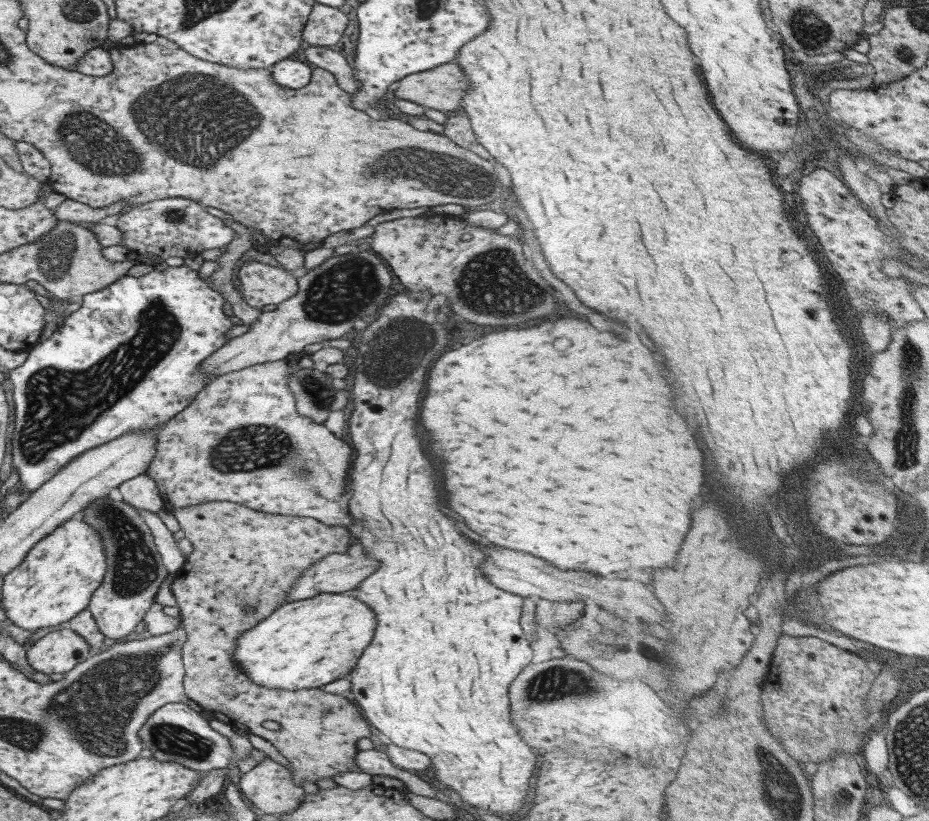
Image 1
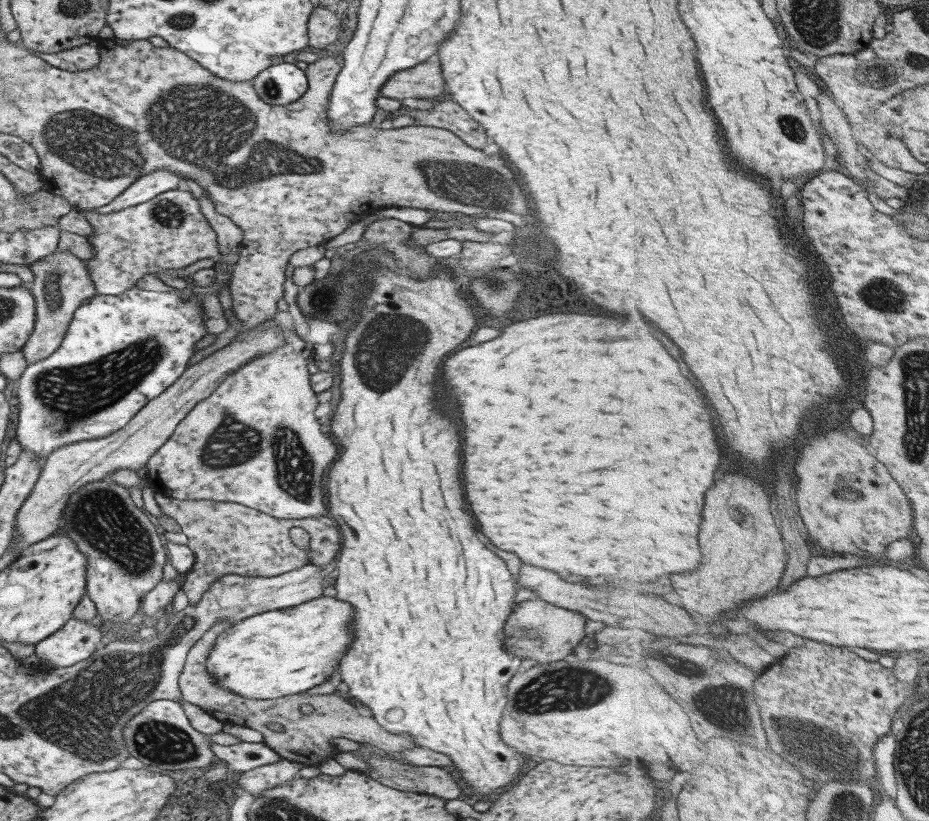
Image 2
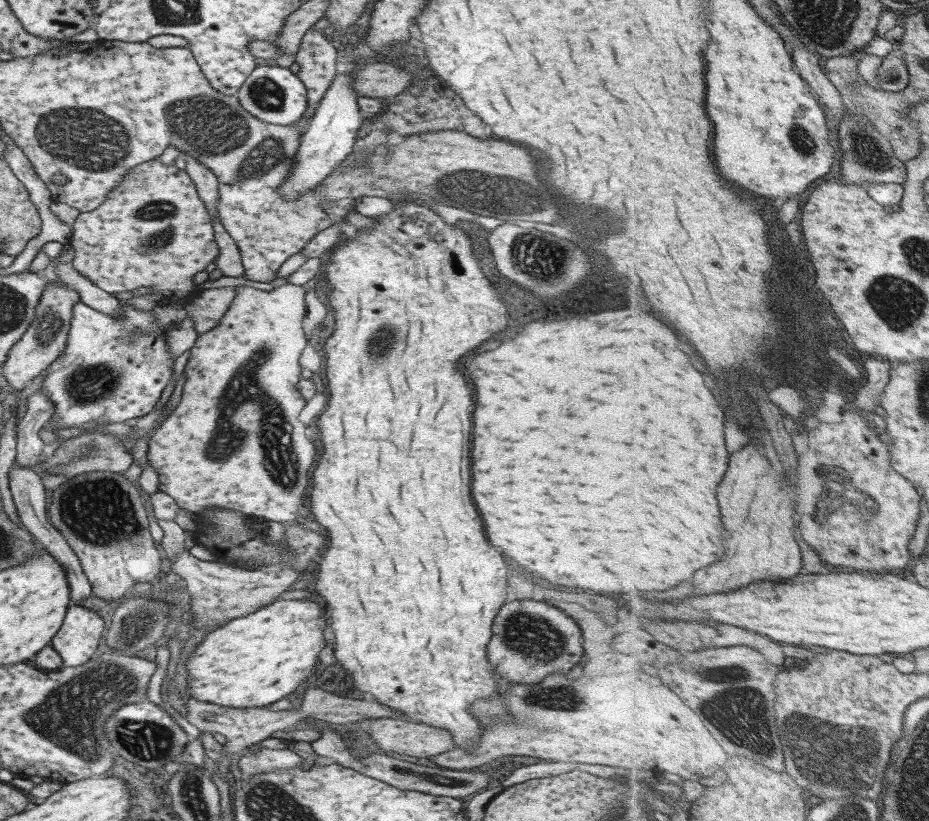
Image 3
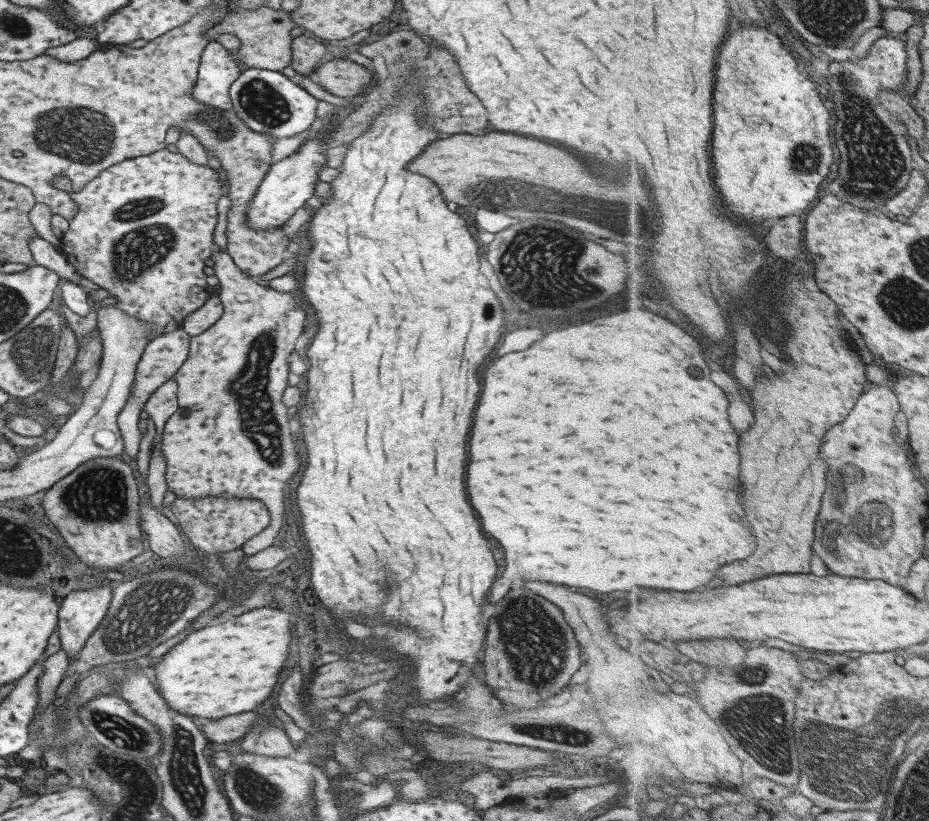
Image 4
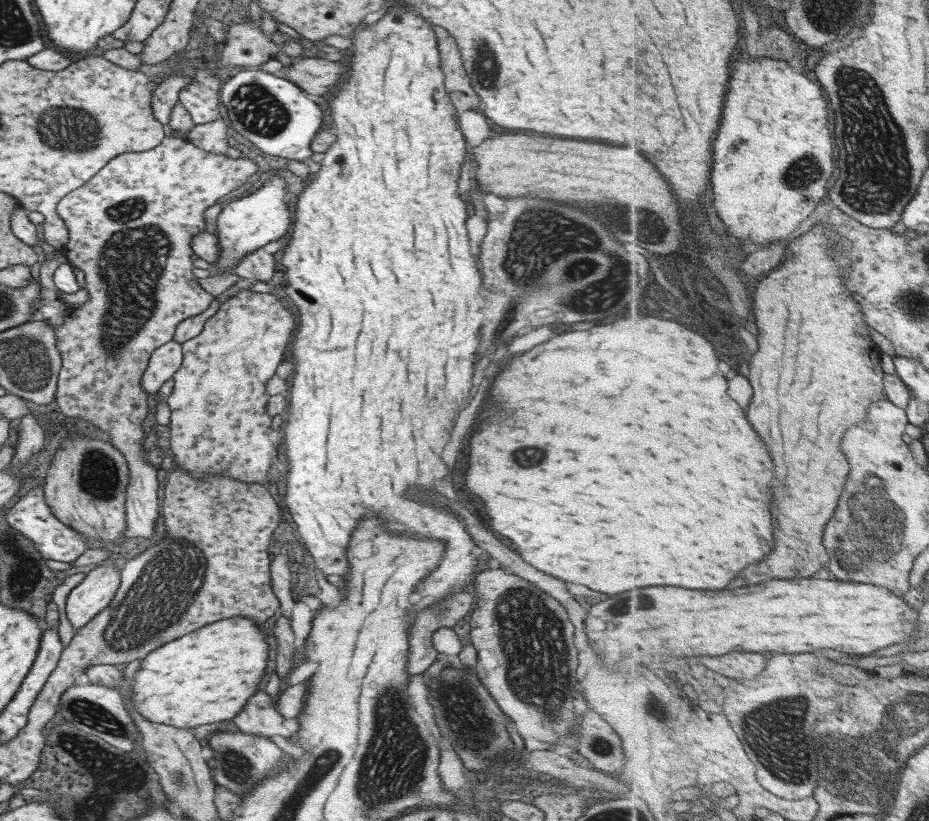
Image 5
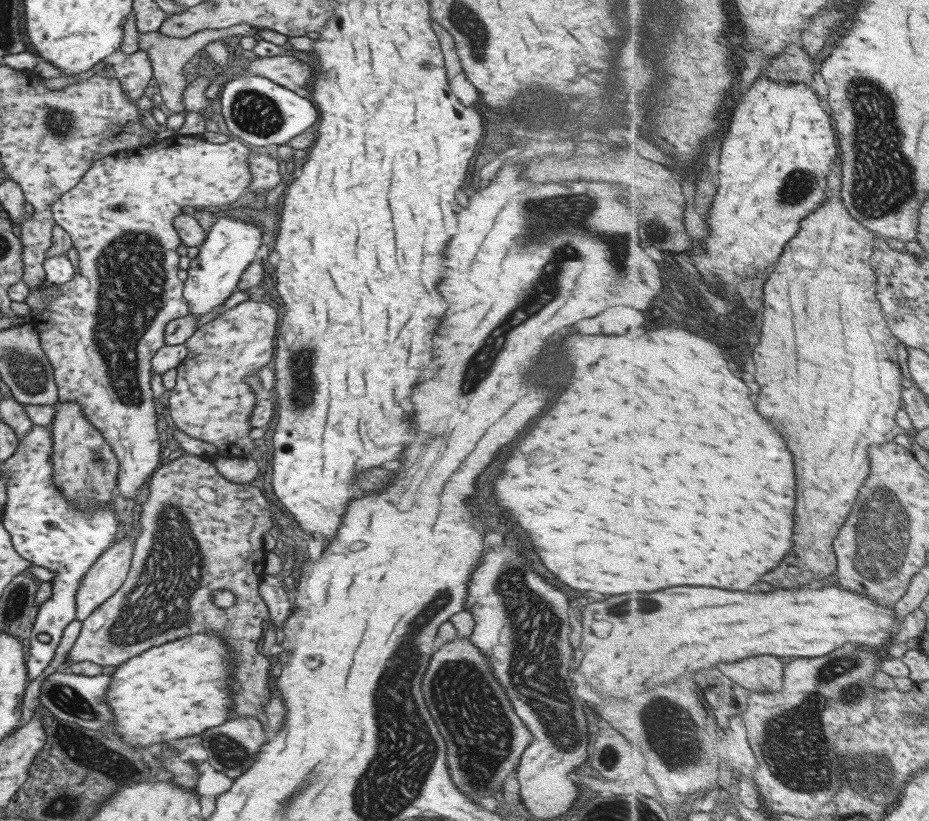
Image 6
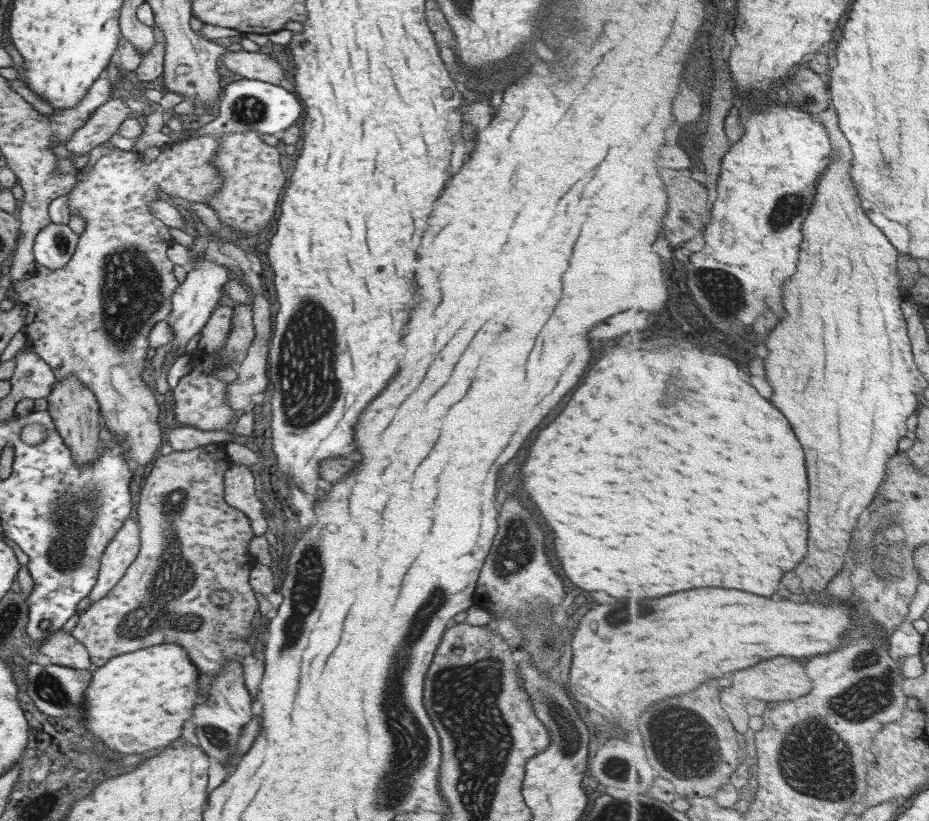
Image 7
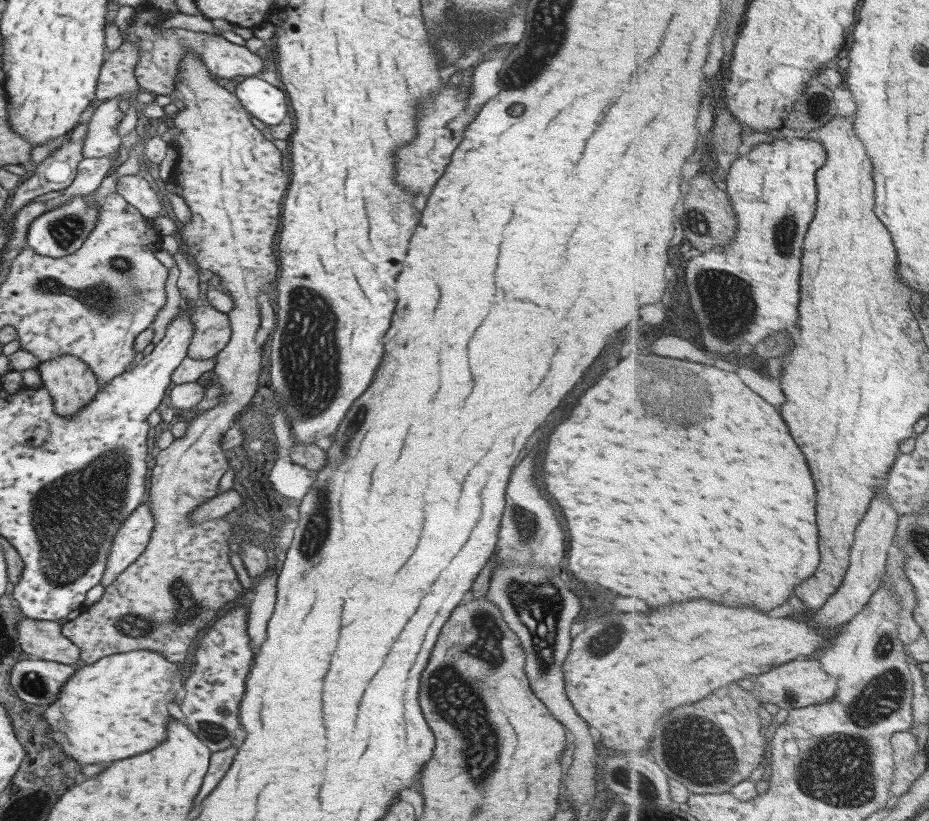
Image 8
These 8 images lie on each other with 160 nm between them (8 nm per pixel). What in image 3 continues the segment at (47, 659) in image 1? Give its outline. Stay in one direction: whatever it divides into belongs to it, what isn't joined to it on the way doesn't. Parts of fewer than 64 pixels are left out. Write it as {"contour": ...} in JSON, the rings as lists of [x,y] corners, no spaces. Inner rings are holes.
{"contour":[[[69,604],[61,627],[49,641],[63,662],[62,667],[77,667],[88,662],[102,638],[103,619],[91,610]]]}

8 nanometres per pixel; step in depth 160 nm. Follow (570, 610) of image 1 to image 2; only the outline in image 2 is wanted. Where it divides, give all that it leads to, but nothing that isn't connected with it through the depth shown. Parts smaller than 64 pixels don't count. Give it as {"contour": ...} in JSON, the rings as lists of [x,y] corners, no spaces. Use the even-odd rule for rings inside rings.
{"contour":[[[541,598],[515,603],[503,625],[503,647],[509,655],[517,655],[523,660],[531,659],[535,665],[571,659],[572,650],[585,634],[585,620],[582,614],[556,607]]]}

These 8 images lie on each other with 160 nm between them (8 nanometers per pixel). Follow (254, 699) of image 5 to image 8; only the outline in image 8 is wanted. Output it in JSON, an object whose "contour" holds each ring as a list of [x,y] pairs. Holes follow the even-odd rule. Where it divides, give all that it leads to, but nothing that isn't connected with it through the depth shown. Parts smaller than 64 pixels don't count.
{"contour":[[[188,48],[184,50],[180,70],[176,74],[174,90],[181,95],[184,108],[174,113],[168,122],[168,127],[172,126],[175,130],[170,144],[175,147],[177,154],[170,177],[175,185],[181,187],[180,197],[191,213],[191,220],[182,223],[178,234],[186,244],[192,262],[198,268],[217,274],[223,292],[232,300],[232,307],[226,312],[230,337],[227,344],[213,356],[215,365],[212,371],[221,389],[218,405],[213,405],[186,422],[185,434],[173,439],[167,448],[156,454],[149,476],[147,502],[154,518],[154,527],[145,550],[104,588],[95,604],[82,607],[80,615],[61,625],[62,636],[79,648],[79,659],[87,665],[105,656],[141,650],[155,651],[171,663],[181,663],[191,656],[193,640],[199,640],[217,612],[221,612],[225,604],[239,600],[244,592],[227,556],[232,549],[232,546],[227,546],[232,526],[222,516],[210,522],[189,523],[190,512],[218,494],[219,479],[232,467],[233,461],[233,456],[220,447],[221,437],[236,417],[244,412],[255,394],[257,376],[261,370],[261,351],[255,336],[260,325],[258,296],[260,291],[273,285],[277,274],[273,236],[280,221],[279,208],[283,192],[288,186],[289,174],[280,170],[280,151],[251,125],[239,99],[223,89],[221,82],[211,77],[198,56]]]}

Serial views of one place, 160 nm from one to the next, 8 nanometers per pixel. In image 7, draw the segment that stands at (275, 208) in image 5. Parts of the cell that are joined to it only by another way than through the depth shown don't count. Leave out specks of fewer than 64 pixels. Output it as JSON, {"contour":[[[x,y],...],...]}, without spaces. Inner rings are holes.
{"contour":[[[192,259],[188,266],[188,273],[183,282],[175,288],[171,295],[171,310],[165,321],[172,332],[172,340],[167,344],[167,351],[173,350],[173,360],[185,353],[185,344],[204,327],[211,311],[218,306],[217,301],[223,296],[223,286],[229,282],[228,267],[218,263],[208,263],[201,259]]]}

